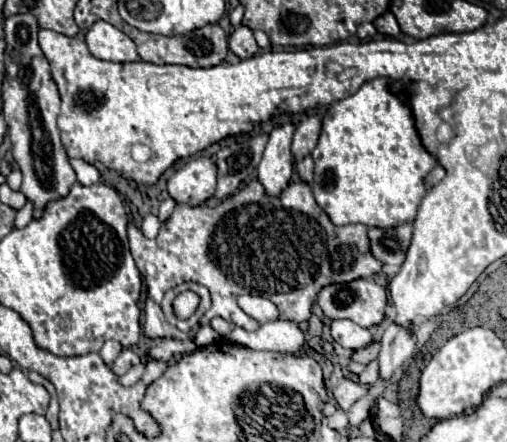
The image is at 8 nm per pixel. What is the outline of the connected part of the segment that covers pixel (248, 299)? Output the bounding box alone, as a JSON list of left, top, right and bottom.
[238,293,279,324]

